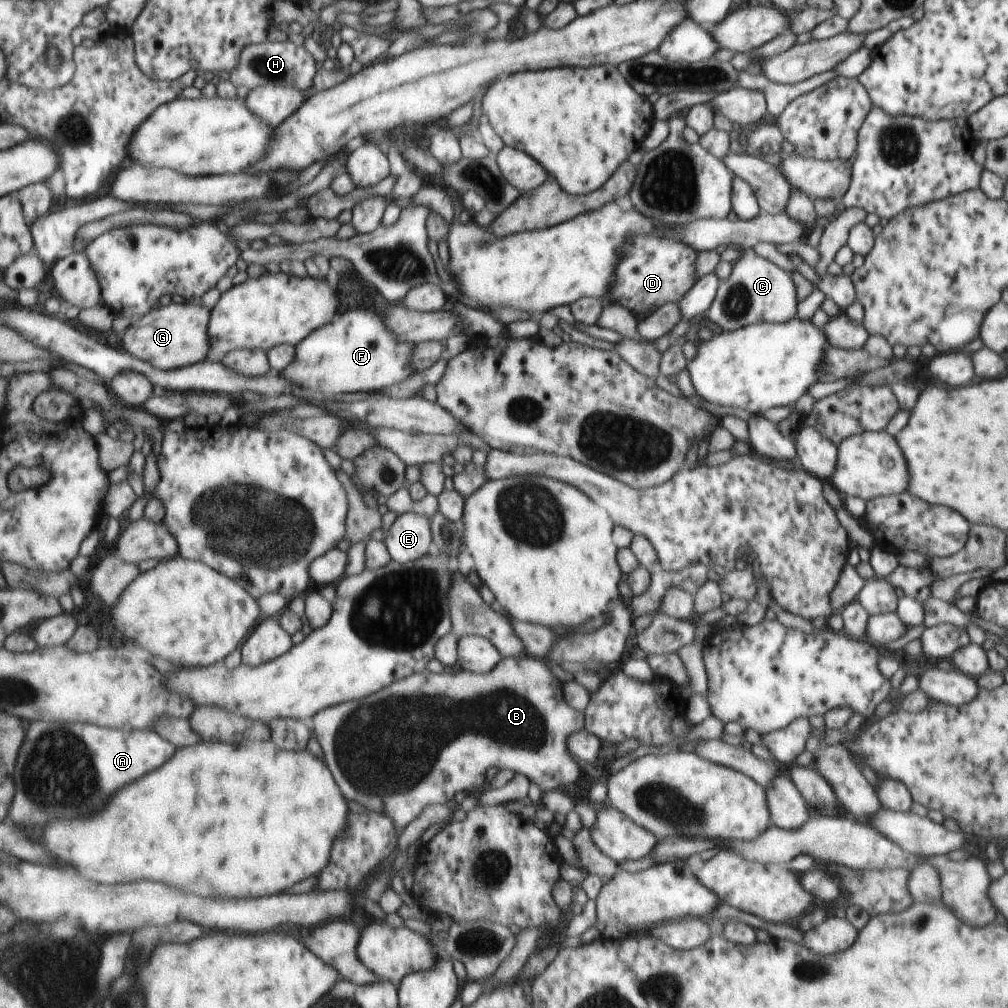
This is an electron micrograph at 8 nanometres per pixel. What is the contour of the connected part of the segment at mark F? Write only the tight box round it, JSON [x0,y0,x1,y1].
[279,310,415,396]

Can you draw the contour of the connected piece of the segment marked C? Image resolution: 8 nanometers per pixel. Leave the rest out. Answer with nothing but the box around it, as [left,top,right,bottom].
[698,248,795,331]

